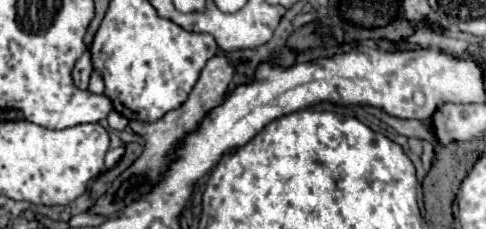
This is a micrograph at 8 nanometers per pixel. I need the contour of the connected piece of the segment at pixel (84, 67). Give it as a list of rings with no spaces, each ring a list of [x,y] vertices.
[[[86,50],[86,52],[80,56],[80,60],[76,62],[76,66],[74,66],[74,72],[72,72],[74,84],[76,84],[78,88],[88,88],[90,74],[92,74],[92,56],[90,56],[90,50]]]

